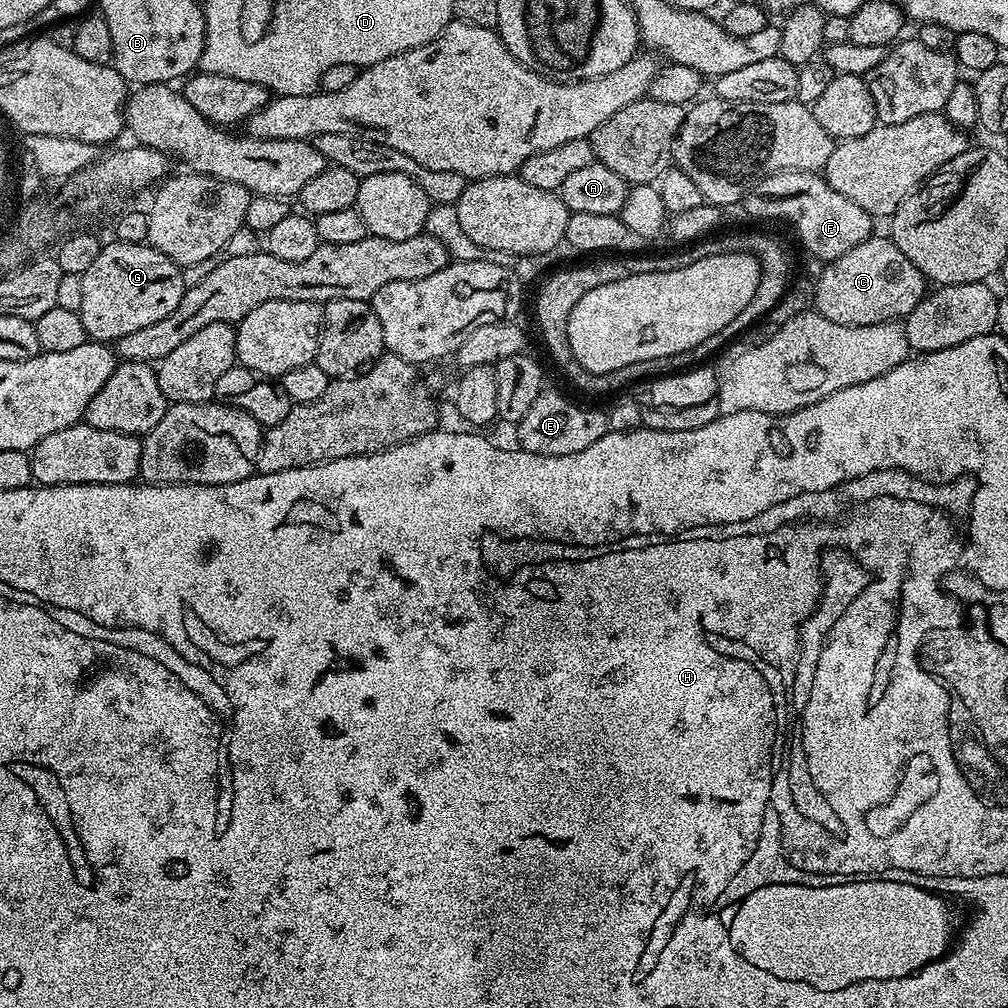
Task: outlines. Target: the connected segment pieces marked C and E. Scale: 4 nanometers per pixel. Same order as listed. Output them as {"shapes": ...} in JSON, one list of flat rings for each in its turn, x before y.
{"shapes":[[[873,234,868,239,858,242,854,250,846,250,842,258,829,260,821,268,824,269,816,280,814,308,822,318,838,322,838,326,874,326,903,321,926,295,926,281,918,266,914,266,914,262,910,262,910,258,906,258,906,254,902,254,902,250,898,250,896,243,887,235]],[[545,390,536,399,534,406,530,406,526,418,520,420,518,444,523,451,536,452,539,456,561,456,586,450,586,446,594,446,594,442,598,442,598,438,602,438,609,430,607,411,583,408,567,400,560,392]]]}

